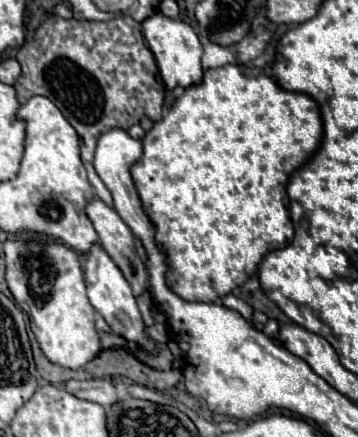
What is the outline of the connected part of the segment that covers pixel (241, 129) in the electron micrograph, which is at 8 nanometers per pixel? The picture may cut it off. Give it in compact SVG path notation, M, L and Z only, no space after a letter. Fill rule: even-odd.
M226 64L226 66L220 66L220 68L206 70L200 84L186 88L184 96L180 96L174 102L170 112L160 122L156 122L150 132L146 132L146 136L142 140L144 154L130 168L136 190L142 198L144 210L156 226L156 242L164 248L164 252L168 256L168 266L170 266L170 272L166 276L168 286L180 298L190 300L190 302L218 302L222 296L230 294L236 286L242 286L250 278L250 274L254 274L254 270L258 268L258 264L262 262L262 258L268 252L284 248L292 242L294 224L290 220L290 212L288 212L288 206L286 206L288 204L286 184L290 180L290 174L294 170L302 168L316 154L320 144L322 144L322 114L320 114L318 102L314 98L310 98L308 94L284 90L262 68L252 68L252 66L242 66L242 64Z

